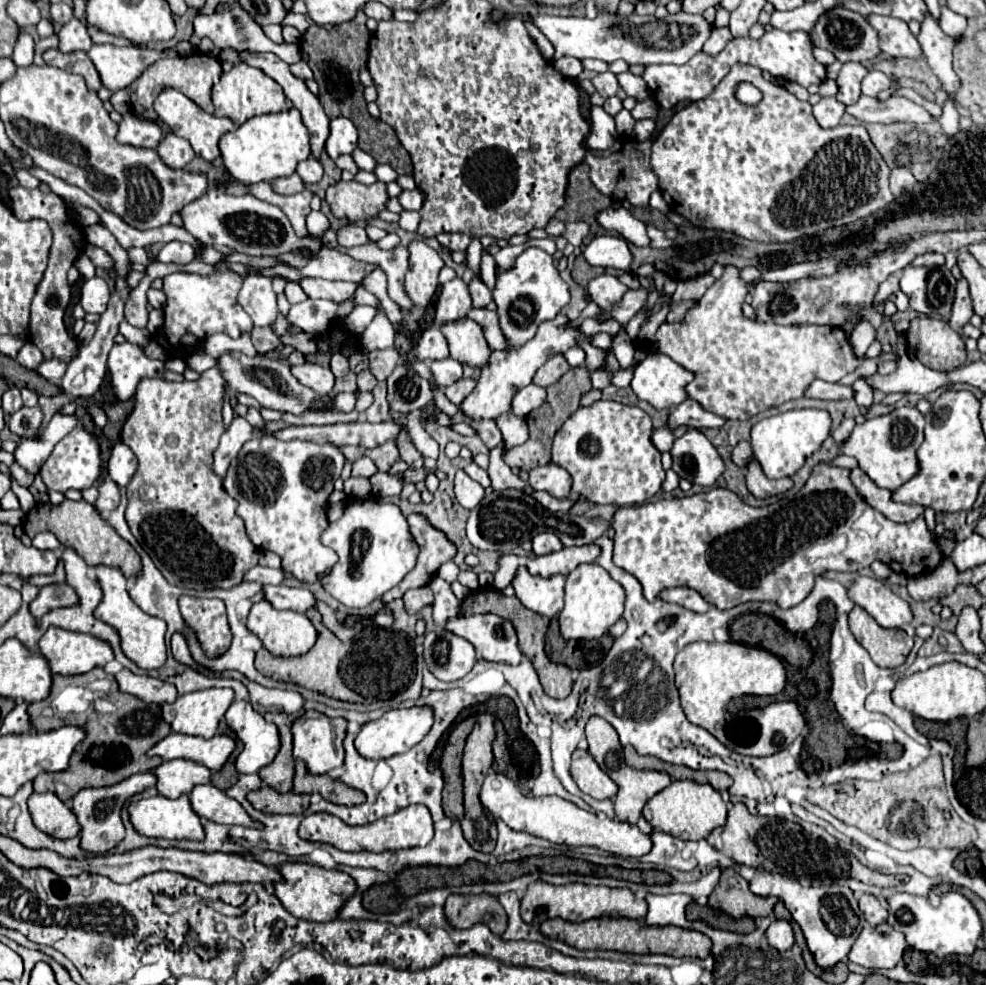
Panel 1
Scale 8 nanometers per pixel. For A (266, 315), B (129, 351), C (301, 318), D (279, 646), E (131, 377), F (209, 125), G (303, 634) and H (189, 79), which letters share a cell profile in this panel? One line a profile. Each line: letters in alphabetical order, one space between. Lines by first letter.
A
B E
C
D G
F
H

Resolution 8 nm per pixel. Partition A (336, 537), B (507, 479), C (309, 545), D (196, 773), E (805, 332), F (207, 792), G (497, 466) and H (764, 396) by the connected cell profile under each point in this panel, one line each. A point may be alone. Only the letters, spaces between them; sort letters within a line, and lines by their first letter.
A
B G
C
D
E H
F

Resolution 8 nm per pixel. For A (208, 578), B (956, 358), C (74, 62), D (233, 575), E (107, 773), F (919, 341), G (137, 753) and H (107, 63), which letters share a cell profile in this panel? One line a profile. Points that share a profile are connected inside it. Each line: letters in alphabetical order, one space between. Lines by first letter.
A D
B F
C
E G
H

